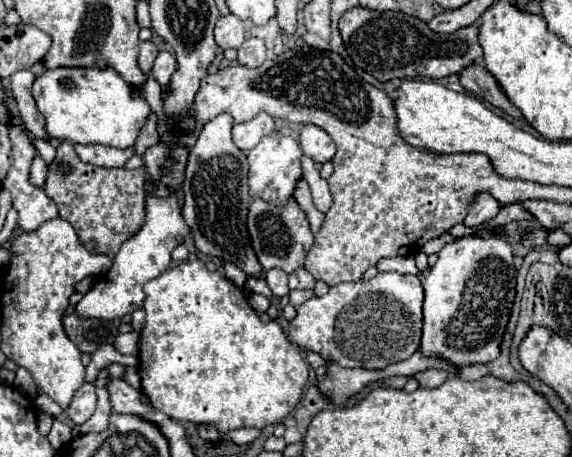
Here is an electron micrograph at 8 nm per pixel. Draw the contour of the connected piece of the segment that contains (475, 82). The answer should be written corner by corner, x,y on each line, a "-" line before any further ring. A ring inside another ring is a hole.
472,64
470,68
464,68
460,72
460,84
468,92
472,92
472,94
476,94
476,96
480,96
484,100
488,100
492,106
508,112
510,116
522,118
522,112
518,108
514,108
514,104
506,98
506,94
502,92
500,84
496,82
496,78
484,66

